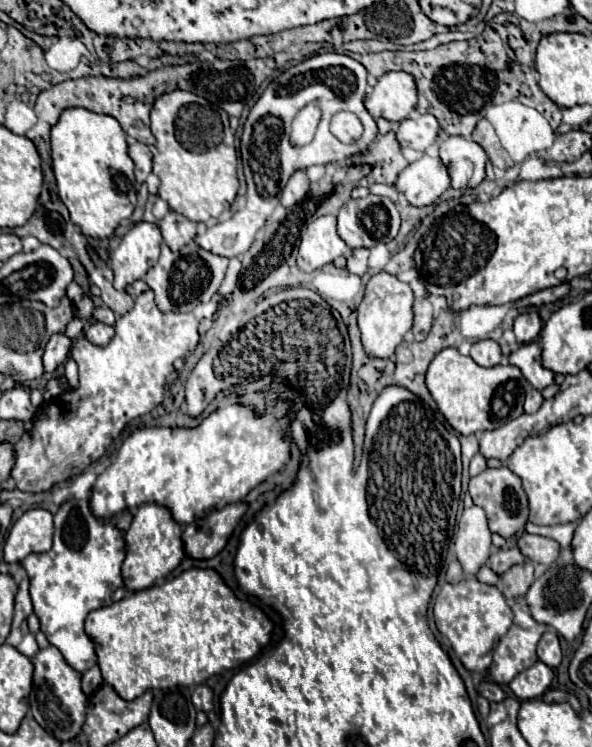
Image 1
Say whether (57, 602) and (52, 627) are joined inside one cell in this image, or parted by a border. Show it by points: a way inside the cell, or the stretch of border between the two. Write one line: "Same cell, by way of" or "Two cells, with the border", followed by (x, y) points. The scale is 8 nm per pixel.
Same cell, by way of (57, 615)

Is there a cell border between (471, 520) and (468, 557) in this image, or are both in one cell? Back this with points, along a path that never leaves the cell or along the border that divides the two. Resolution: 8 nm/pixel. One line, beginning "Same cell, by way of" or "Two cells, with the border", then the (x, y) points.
Same cell, by way of (469, 539)

